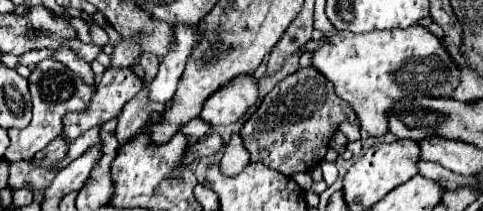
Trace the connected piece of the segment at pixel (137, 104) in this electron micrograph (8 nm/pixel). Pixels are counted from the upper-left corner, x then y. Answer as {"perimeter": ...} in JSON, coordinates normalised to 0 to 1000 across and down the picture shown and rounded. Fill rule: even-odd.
{"perimeter":[[[277,303],[277,351],[286,351],[286,370],[294,370],[294,427],[269,483],[261,483],[261,502],[253,512],[253,540],[244,550],[240,654],[248,682],[253,673],[261,682],[265,654],[273,654],[290,607],[298,607],[319,521],[340,521],[340,493],[311,483],[311,464],[306,464],[306,436],[311,436],[306,389],[311,379],[302,370],[302,351],[294,351],[286,303]]]}

